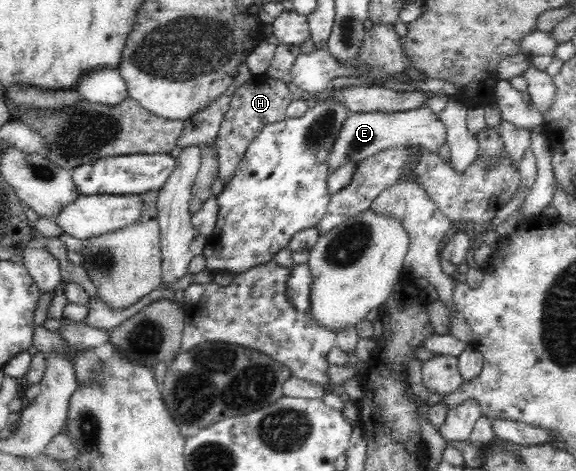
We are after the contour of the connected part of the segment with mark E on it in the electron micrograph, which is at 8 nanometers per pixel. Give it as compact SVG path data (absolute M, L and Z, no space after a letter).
M425 106L404 112L350 112L340 126L338 137L331 146L328 161L328 175L336 173L342 166L352 163L358 165L362 160L378 152L402 145L420 146L436 153L445 141L444 125L435 114Z

